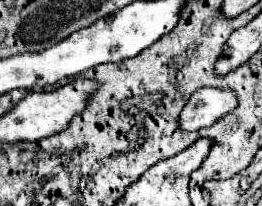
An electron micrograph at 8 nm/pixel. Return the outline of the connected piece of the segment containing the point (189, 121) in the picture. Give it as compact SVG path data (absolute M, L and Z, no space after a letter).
M200 88L196 90L180 112L180 130L200 130L212 126L218 118L236 108L238 100L232 90Z

